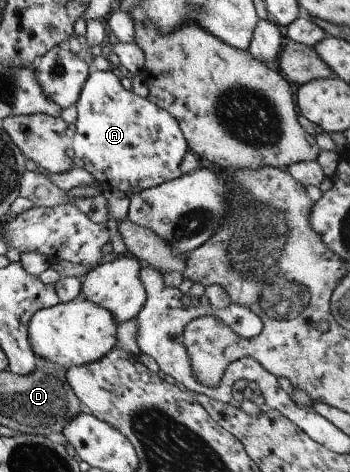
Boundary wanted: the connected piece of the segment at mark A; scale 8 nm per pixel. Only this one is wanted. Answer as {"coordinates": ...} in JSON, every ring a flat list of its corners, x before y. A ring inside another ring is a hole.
{"coordinates":[[115,69,88,74,74,105,76,119,71,148,74,156,83,162,83,168,91,174,98,186,107,184,109,188,124,192,129,197,181,175,179,164,183,160,183,154,188,150,188,143,177,121,166,110,156,107,146,98,135,95,133,91,125,90,119,83,119,76]]}

